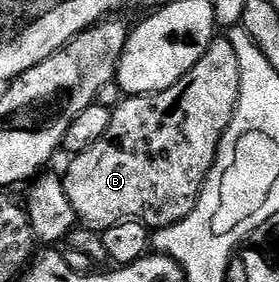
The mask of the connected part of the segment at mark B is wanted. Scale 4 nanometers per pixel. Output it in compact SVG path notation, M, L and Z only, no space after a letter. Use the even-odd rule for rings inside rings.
M217 38L197 66L169 90L127 96L124 104L111 112L107 133L96 144L82 149L78 153L80 156L68 166L67 176L62 177L76 221L102 234L126 220L139 220L146 228L158 230L189 218L193 206L197 206L207 175L215 165L219 144L235 119L242 73L237 50L233 50L230 39Z

